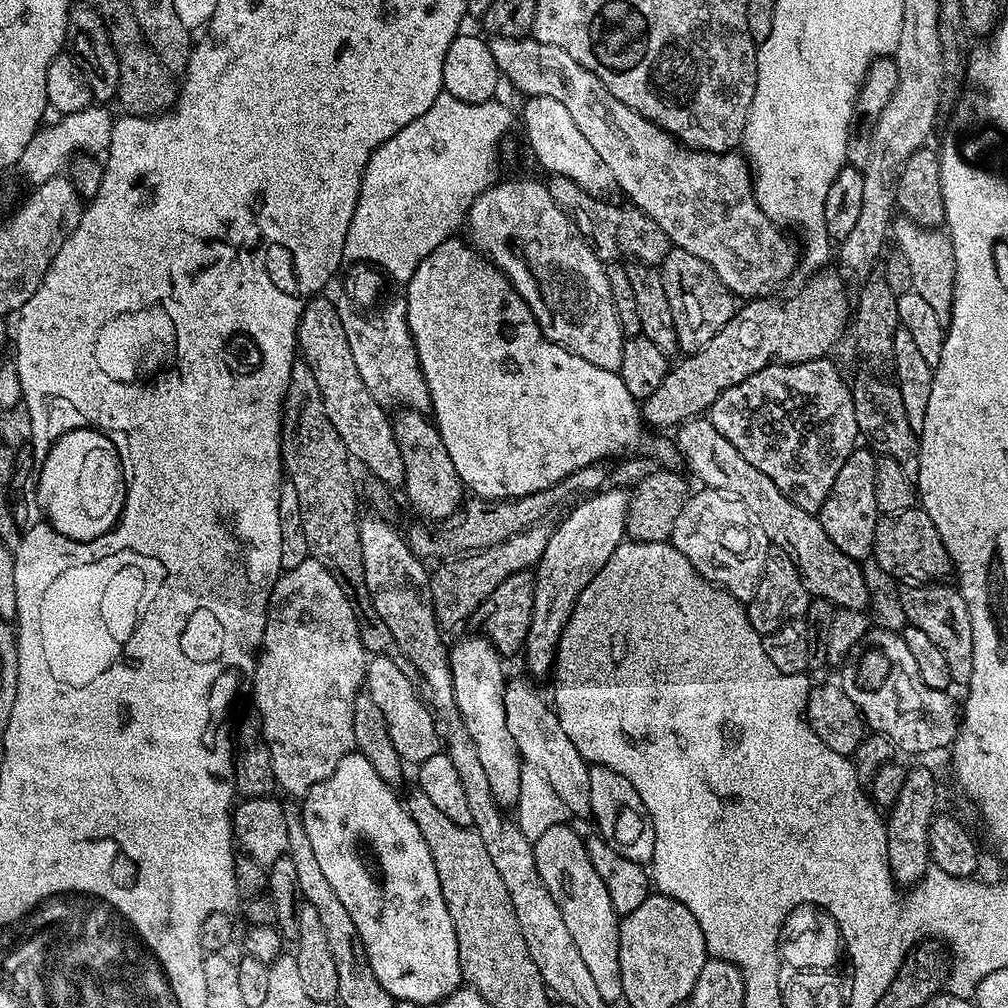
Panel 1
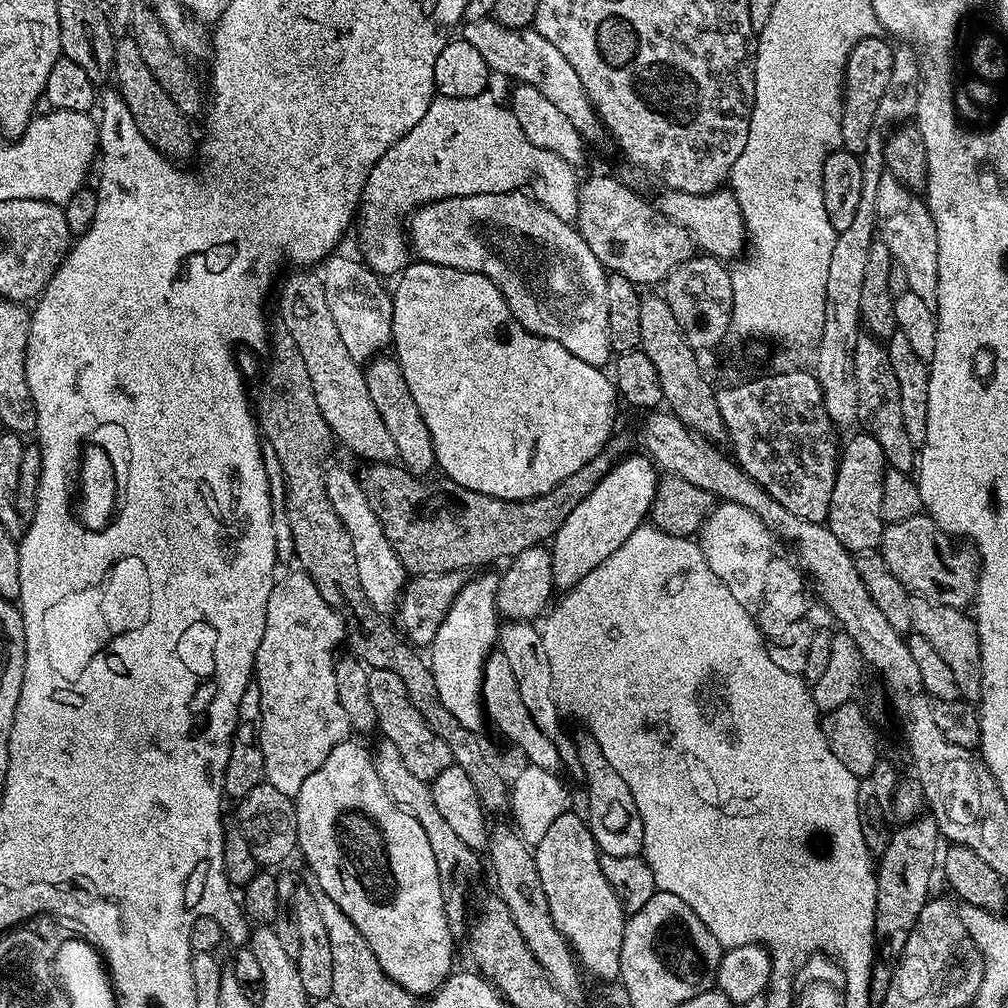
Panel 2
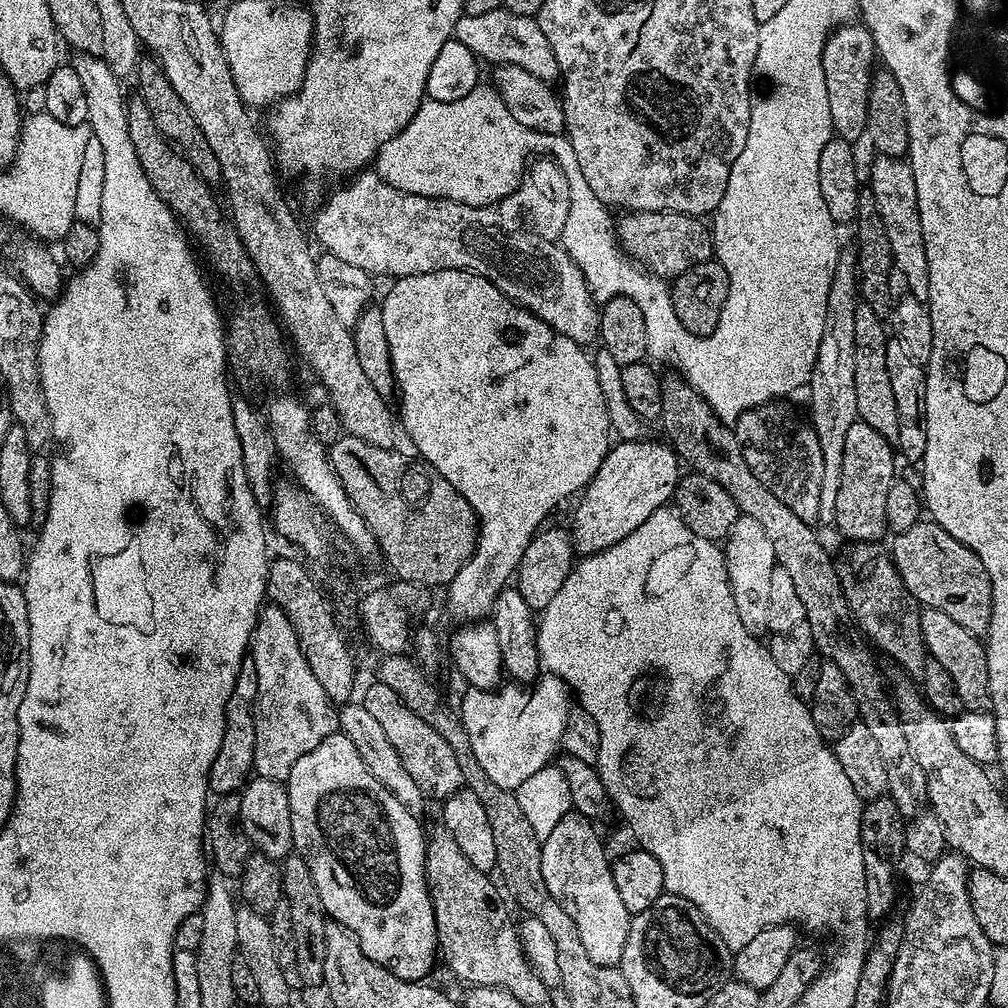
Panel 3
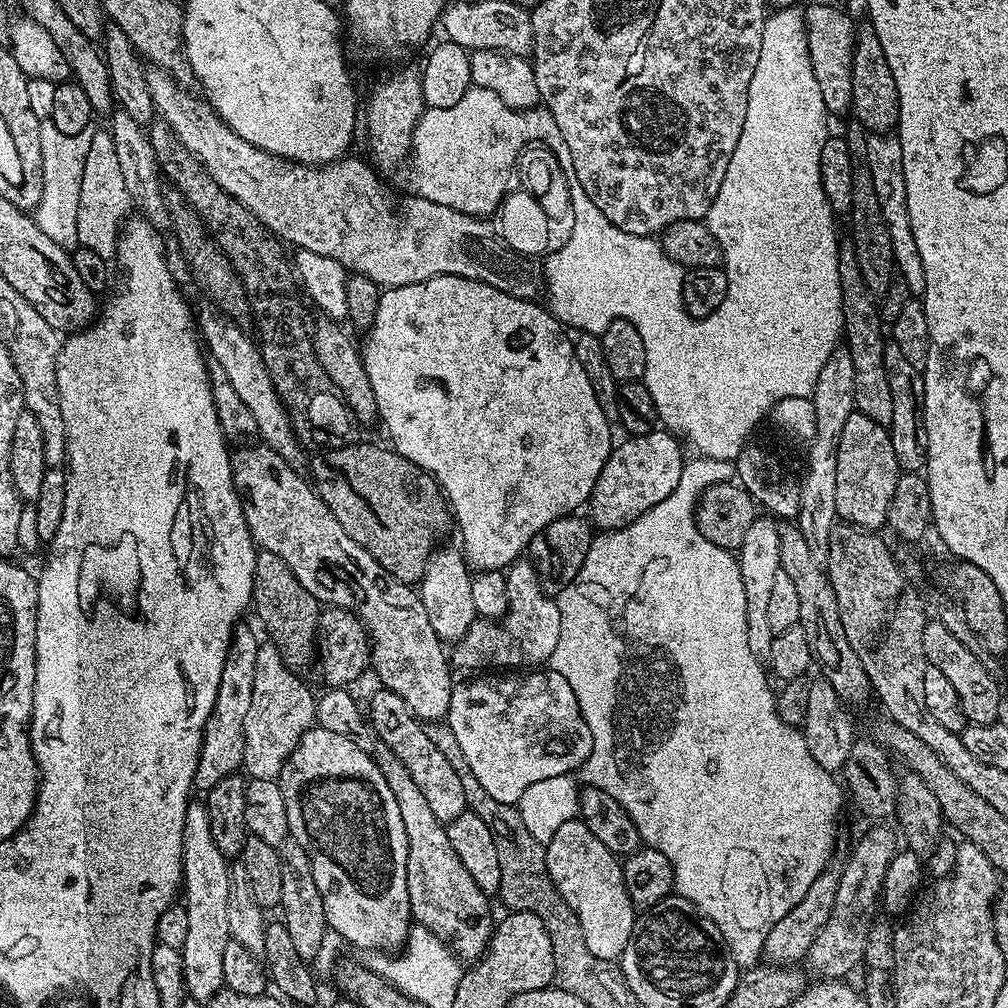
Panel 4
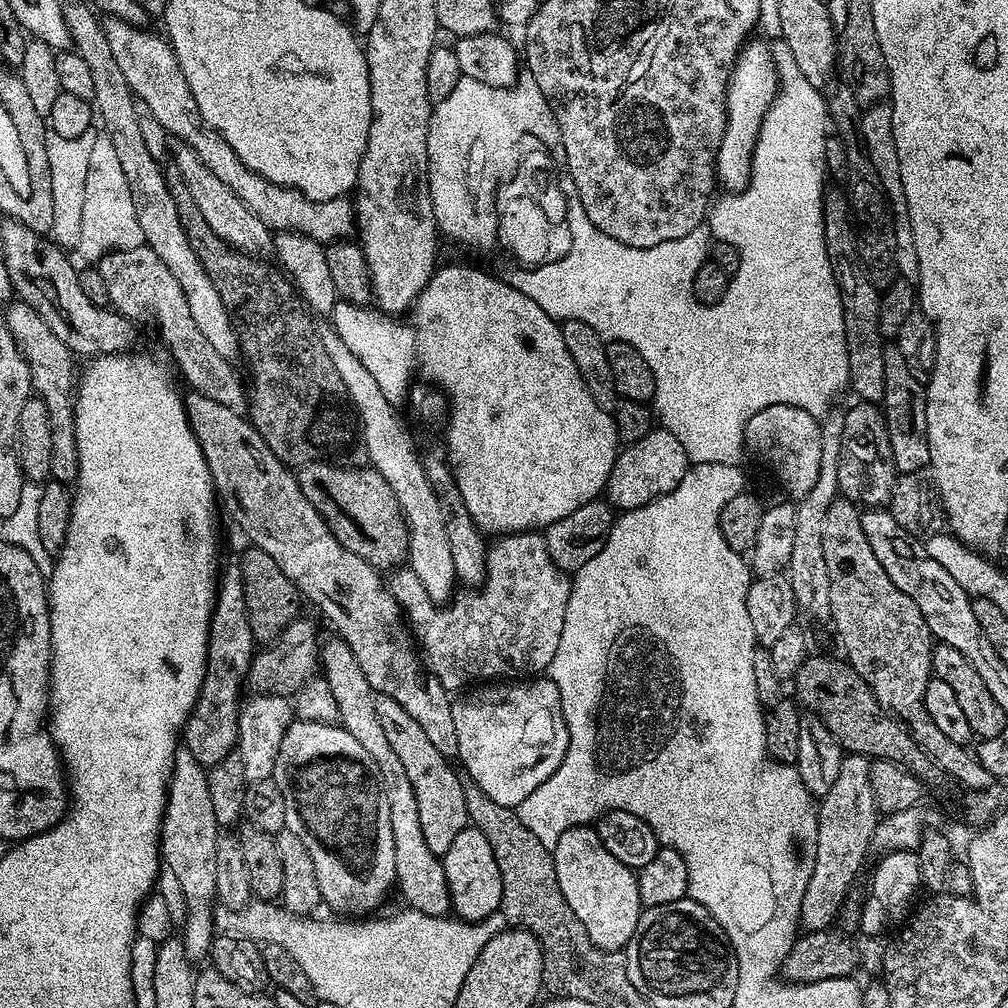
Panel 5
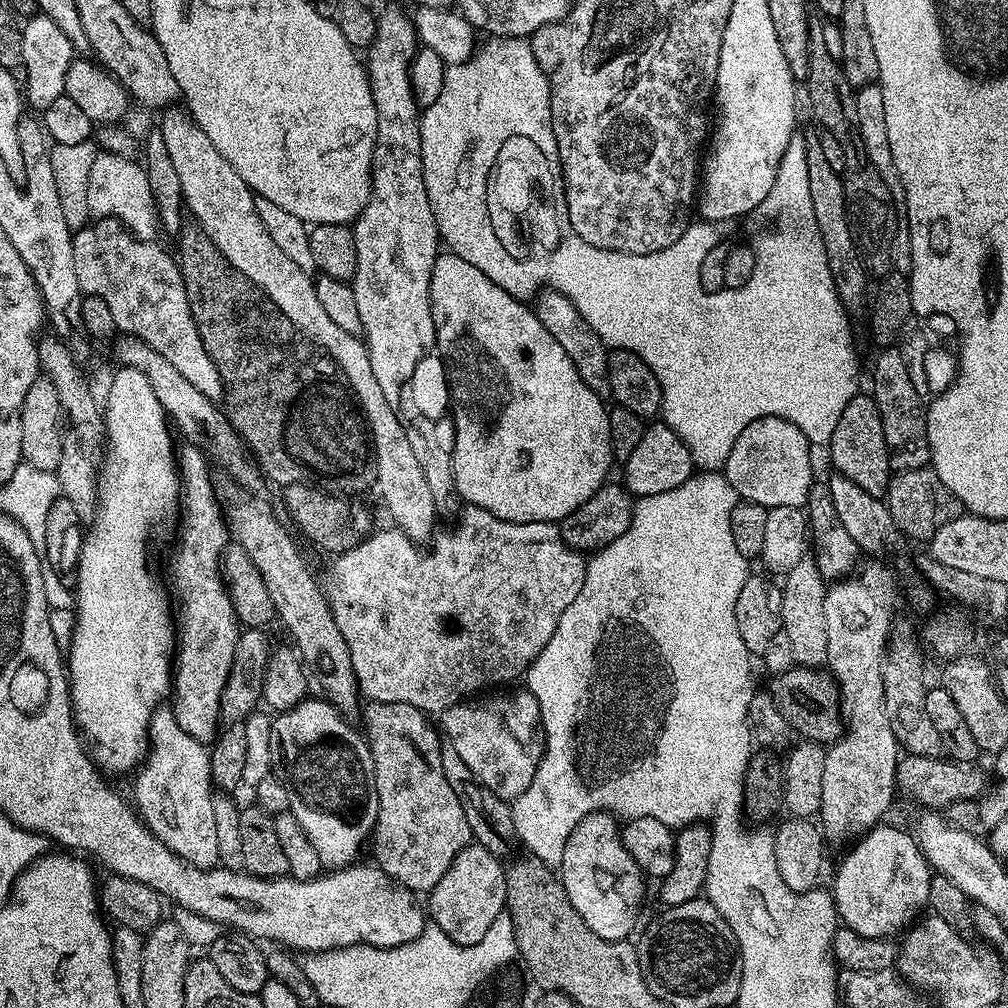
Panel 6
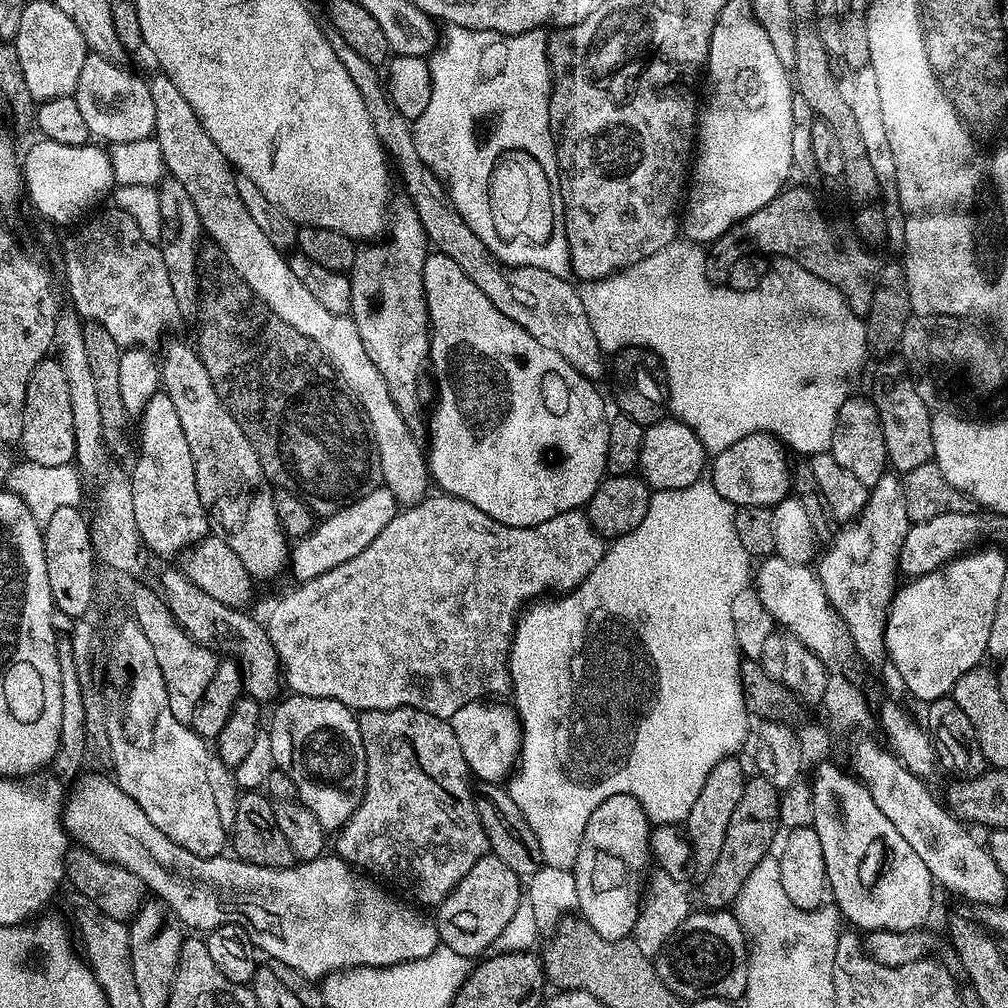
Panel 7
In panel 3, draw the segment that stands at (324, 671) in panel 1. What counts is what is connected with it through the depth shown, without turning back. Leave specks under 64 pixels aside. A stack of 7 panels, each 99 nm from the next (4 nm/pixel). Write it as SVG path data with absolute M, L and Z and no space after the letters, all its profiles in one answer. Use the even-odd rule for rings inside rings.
M274 603L261 608L256 620L256 629L252 631L250 659L254 662L254 670L258 674L258 694L252 701L252 717L254 718L254 772L262 780L287 781L290 770L302 754L310 754L314 746L326 738L330 738L340 727L337 705L322 690L322 682L312 669L312 662L304 656L298 638L294 634L294 626L290 626L290 618Z

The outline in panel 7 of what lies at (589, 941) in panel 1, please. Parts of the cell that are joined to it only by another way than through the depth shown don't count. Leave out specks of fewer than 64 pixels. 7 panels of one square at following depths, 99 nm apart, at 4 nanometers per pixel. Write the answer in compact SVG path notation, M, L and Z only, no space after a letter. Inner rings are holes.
M614 794L590 814L578 850L574 853L579 915L602 938L627 940L638 922L642 889L646 883L644 867L650 864L648 833L650 821L640 801L630 794Z

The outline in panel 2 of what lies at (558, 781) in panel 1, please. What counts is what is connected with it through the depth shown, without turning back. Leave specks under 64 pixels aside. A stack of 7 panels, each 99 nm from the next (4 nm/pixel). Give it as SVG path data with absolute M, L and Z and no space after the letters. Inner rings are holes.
M499 650L493 651L484 665L484 690L482 693L486 716L489 721L496 723L497 728L522 751L528 755L527 763L542 767L548 772L559 773L562 765L560 755L550 738L538 730L534 718L530 716L530 710L526 710L521 695L518 694L518 681L510 670L510 662L506 654Z

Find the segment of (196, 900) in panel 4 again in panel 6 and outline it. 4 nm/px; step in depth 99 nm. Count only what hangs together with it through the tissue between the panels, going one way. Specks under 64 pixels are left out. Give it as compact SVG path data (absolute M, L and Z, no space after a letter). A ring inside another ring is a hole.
M161 706L148 723L148 754L135 773L134 804L140 819L175 856L196 868L214 868L220 864L208 754L205 744L190 738L178 726L171 707Z

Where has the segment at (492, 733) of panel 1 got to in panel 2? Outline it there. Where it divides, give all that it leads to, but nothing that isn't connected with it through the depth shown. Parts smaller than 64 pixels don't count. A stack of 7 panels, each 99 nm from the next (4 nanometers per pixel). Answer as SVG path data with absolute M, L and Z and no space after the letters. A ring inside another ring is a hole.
M492 570L476 574L472 581L465 583L459 594L454 598L442 626L438 626L438 634L434 634L430 645L430 667L434 674L434 682L438 682L438 698L442 698L442 706L462 722L470 730L480 732L486 724L486 711L482 693L484 690L484 665L498 644L498 613L496 610L496 595L498 594L499 575Z

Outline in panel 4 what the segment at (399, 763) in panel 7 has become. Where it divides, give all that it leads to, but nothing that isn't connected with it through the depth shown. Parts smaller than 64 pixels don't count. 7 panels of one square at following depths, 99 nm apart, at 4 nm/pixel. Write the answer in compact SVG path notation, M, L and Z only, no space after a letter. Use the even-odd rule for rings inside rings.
M380 686L377 689L377 692L369 698L368 704L366 700L366 716L375 739L377 736L383 747L394 750L394 754L402 758L402 766L410 770L410 778L414 778L430 810L434 810L434 818L438 818L447 826L454 818L458 818L458 814L462 814L468 808L466 790L462 790L458 770L454 770L454 766L450 766L450 761L446 759L446 754L442 754L442 750L438 750L434 742L430 742L424 724L417 720L406 706L406 702L402 702L402 698L398 698L398 694L394 694L389 688Z

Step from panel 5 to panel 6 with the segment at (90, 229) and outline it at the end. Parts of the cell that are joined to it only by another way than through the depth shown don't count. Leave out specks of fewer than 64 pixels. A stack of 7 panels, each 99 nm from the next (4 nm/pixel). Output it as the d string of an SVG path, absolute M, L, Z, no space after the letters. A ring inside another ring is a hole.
M97 151L94 166L90 166L90 182L86 186L86 202L93 217L116 219L140 240L155 241L158 233L156 207L150 194L150 181L146 179L143 163L130 158Z

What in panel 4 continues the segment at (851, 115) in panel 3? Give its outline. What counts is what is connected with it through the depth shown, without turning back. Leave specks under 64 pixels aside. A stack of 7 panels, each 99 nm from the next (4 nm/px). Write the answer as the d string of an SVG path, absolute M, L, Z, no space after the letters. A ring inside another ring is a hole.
M812 4L803 9L804 33L810 50L810 66L814 66L814 78L818 78L818 90L822 90L822 102L833 117L847 113L852 106L852 51L856 45L857 25L840 8L832 4Z

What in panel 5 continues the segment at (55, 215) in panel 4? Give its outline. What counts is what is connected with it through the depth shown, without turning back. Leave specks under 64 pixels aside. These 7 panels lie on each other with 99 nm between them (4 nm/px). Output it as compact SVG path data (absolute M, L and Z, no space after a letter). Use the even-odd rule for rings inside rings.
M95 127L78 134L78 138L62 138L52 131L46 134L46 154L50 162L50 190L54 198L54 222L51 239L65 250L75 250L82 234L82 206L86 191L86 170L90 166L90 150L98 134Z

